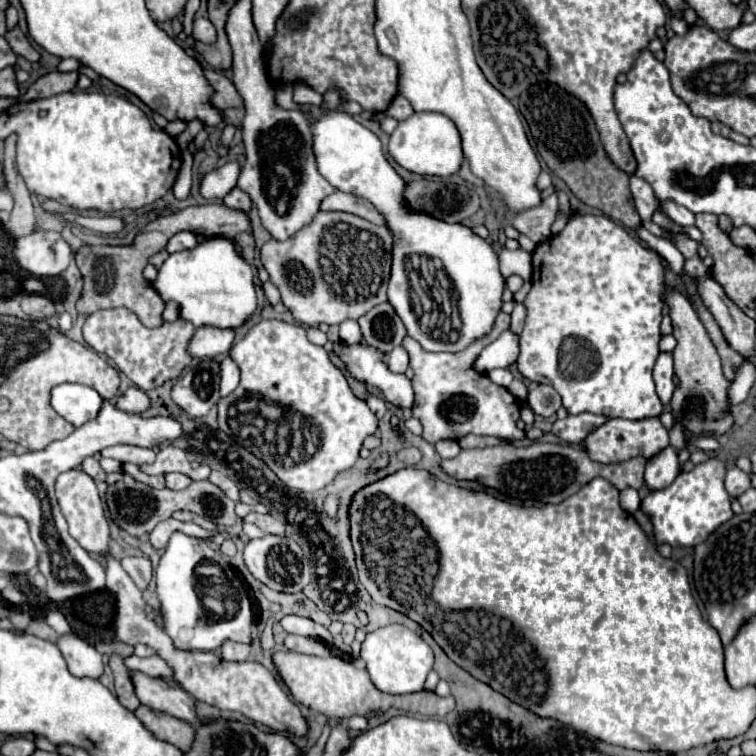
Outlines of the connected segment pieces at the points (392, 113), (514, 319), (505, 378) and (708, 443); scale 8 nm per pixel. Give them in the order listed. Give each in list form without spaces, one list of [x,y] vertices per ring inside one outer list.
[[[397,95],[393,99],[393,103],[387,107],[385,113],[387,113],[387,117],[395,117],[395,119],[403,121],[403,119],[407,119],[413,113],[413,107],[411,107],[411,103],[403,95]]]
[[[515,301],[513,313],[511,313],[511,331],[521,333],[523,331],[523,321],[525,321],[525,305]]]
[[[493,369],[493,371],[489,371],[487,375],[489,375],[489,379],[491,379],[493,383],[503,385],[503,387],[509,387],[511,381],[513,381],[513,375],[511,375],[509,369]]]
[[[699,437],[699,439],[689,439],[691,445],[695,445],[697,449],[703,449],[703,451],[717,451],[719,443],[715,441],[715,437]]]

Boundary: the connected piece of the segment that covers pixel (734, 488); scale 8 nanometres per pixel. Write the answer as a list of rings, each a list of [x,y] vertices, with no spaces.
[[[731,467],[725,477],[725,489],[729,491],[731,497],[739,497],[743,491],[751,487],[751,475],[741,471],[739,467]]]

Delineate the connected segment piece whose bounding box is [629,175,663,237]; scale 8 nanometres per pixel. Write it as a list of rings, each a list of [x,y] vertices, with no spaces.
[[[631,175],[629,181],[631,181],[631,193],[633,193],[633,199],[635,199],[635,207],[641,213],[641,219],[643,219],[643,227],[649,233],[661,237],[663,229],[651,221],[651,217],[657,211],[657,205],[659,205],[659,199],[657,199],[655,191],[651,189],[649,183],[639,183],[641,179],[635,177],[635,175]]]

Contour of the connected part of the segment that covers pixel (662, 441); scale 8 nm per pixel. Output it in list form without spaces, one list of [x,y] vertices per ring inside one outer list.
[[[659,417],[629,421],[629,419],[611,419],[603,427],[597,427],[587,439],[587,453],[591,459],[599,463],[619,463],[623,459],[631,459],[635,455],[643,455],[651,459],[651,455],[659,453],[663,447],[669,445],[669,431],[659,423]]]

